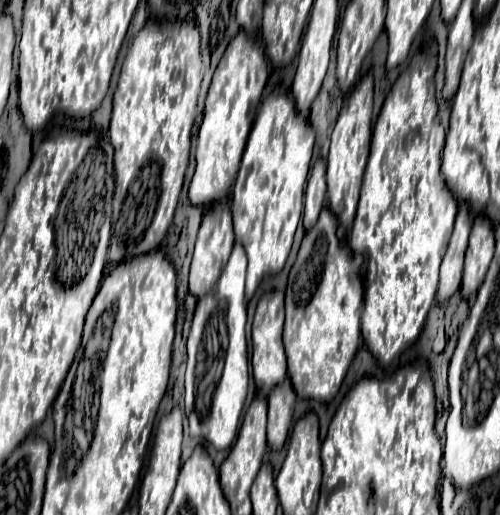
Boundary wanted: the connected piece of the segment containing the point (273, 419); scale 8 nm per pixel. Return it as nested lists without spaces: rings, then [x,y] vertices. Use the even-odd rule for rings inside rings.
[[[289,379],[277,385],[269,395],[269,423],[267,423],[267,441],[273,451],[283,449],[291,423],[293,423],[295,391]]]

